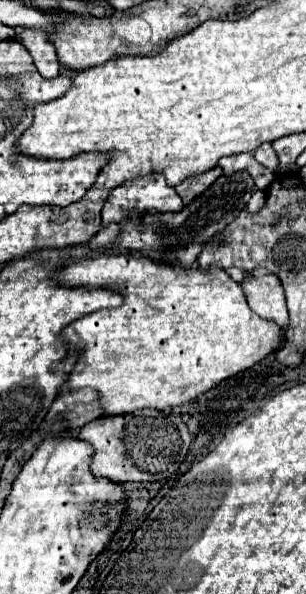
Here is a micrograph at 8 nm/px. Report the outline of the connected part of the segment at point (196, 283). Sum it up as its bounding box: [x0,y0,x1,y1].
[59,253,285,415]

